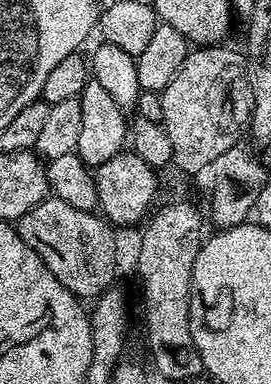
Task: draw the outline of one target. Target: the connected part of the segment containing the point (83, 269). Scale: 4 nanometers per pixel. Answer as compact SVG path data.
M47 198L20 217L16 227L20 238L40 254L44 266L74 296L97 298L113 285L110 283L118 272L118 240L114 237L115 229L101 215Z

